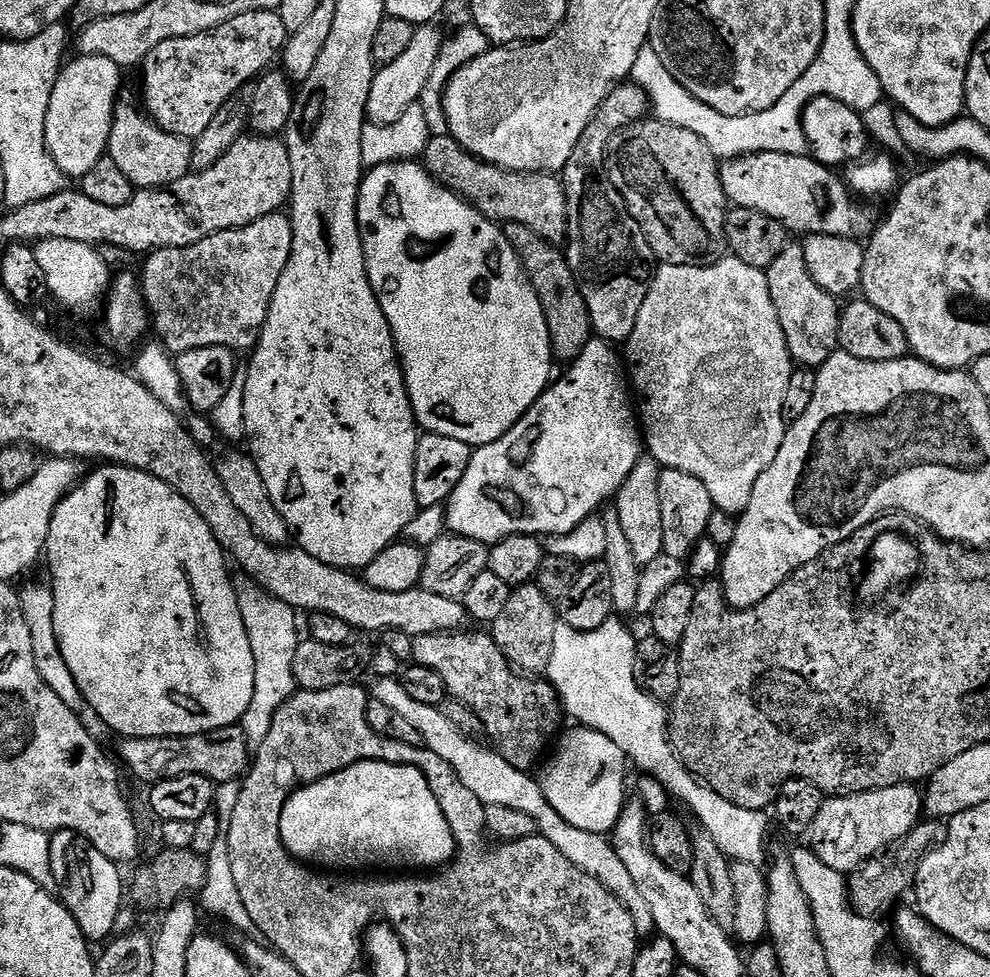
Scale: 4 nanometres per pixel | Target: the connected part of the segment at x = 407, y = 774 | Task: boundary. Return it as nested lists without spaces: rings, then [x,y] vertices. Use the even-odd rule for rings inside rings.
[[[364,760],[361,764],[355,764],[349,768],[343,768],[340,772],[330,774],[313,784],[305,784],[296,788],[292,796],[289,797],[282,810],[280,840],[285,846],[292,844],[308,844],[307,863],[312,866],[319,866],[324,870],[340,870],[336,868],[400,868],[396,870],[436,870],[448,863],[456,855],[456,839],[454,838],[450,826],[446,822],[446,814],[442,814],[440,800],[430,790],[426,778],[417,768],[402,766],[401,764],[387,764],[386,762],[374,762]]]

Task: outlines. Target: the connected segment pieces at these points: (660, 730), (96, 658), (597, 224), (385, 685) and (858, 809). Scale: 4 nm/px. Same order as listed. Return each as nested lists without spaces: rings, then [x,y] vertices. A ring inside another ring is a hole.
[[[611,618],[589,632],[579,632],[557,623],[546,679],[559,696],[561,709],[567,715],[569,712],[577,725],[592,728],[610,738],[633,765],[636,763],[674,799],[681,800],[700,819],[699,827],[714,838],[718,850],[722,850],[729,861],[759,865],[764,856],[764,839],[768,836],[767,815],[726,802],[726,798],[701,784],[678,759],[668,738],[665,705],[648,695],[636,680],[637,637],[632,637],[627,626],[618,621]]]
[[[100,466],[97,472],[92,472],[87,476],[88,473],[61,500],[60,504],[54,510],[54,518],[50,522],[50,534],[48,535],[48,547],[46,549],[46,561],[48,560],[49,566],[52,567],[50,589],[54,596],[54,630],[57,634],[58,646],[61,648],[62,656],[66,660],[66,666],[70,668],[70,672],[74,676],[74,682],[77,683],[78,690],[84,696],[85,705],[89,709],[92,707],[100,715],[101,722],[106,727],[113,728],[118,734],[117,737],[120,738],[193,736],[194,734],[202,734],[203,732],[213,732],[231,724],[239,725],[244,719],[246,710],[250,710],[250,698],[254,698],[254,678],[256,677],[256,671],[254,670],[254,650],[250,650],[250,638],[246,638],[246,622],[242,622],[242,610],[238,610],[238,598],[236,597],[236,586],[233,577],[228,577],[228,568],[224,565],[226,553],[214,538],[210,526],[206,526],[206,518],[202,518],[202,514],[198,514],[198,510],[194,510],[194,506],[190,506],[190,502],[186,502],[186,498],[182,498],[182,494],[178,494],[170,486],[166,486],[166,482],[162,482],[158,478],[154,478],[137,468],[127,466]]]
[[[635,82],[615,85],[601,102],[592,123],[586,126],[579,150],[570,154],[570,162],[566,162],[562,173],[568,219],[568,265],[576,279],[579,299],[580,296],[584,299],[588,311],[587,323],[599,339],[613,346],[623,345],[630,338],[654,272],[651,267],[648,269],[649,257],[638,239],[637,229],[626,219],[616,193],[606,190],[604,154],[608,139],[619,129],[637,123],[649,108],[648,95]]]
[[[380,678],[375,682],[377,684],[370,688],[374,699],[390,706],[390,710],[398,710],[398,714],[402,714],[402,718],[407,718],[414,725],[414,730],[418,730],[418,734],[422,734],[424,747],[429,748],[434,754],[438,754],[438,758],[442,758],[442,762],[446,762],[453,768],[458,774],[458,778],[462,778],[462,782],[466,782],[470,791],[478,794],[478,798],[483,804],[486,806],[489,804],[510,806],[510,810],[522,810],[522,814],[530,814],[530,818],[534,818],[536,823],[537,833],[546,837],[554,846],[554,850],[558,850],[558,854],[570,858],[570,862],[574,862],[574,866],[578,866],[578,870],[590,874],[590,878],[598,878],[598,882],[602,882],[602,886],[606,886],[606,890],[613,892],[626,906],[626,910],[630,910],[630,918],[634,918],[637,937],[648,938],[656,932],[656,923],[650,914],[650,906],[646,906],[642,894],[638,894],[638,886],[634,886],[634,878],[630,878],[630,873],[626,871],[622,858],[618,858],[611,839],[607,835],[590,833],[588,830],[580,830],[568,825],[566,819],[562,818],[543,796],[539,779],[533,778],[531,780],[528,777],[531,775],[525,769],[510,766],[510,762],[506,762],[506,758],[502,758],[495,750],[489,750],[487,747],[484,749],[482,745],[467,740],[438,709],[431,708],[430,705],[423,704],[420,700],[415,700],[399,684],[399,679]]]
[[[899,784],[853,796],[833,796],[825,799],[810,829],[812,853],[830,870],[851,874],[864,863],[912,833],[922,820],[922,792],[917,785]]]

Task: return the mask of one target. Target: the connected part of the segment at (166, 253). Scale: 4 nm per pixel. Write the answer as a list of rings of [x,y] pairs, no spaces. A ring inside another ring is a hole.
[[[279,212],[250,226],[220,231],[185,248],[158,248],[155,252],[147,253],[144,276],[142,272],[142,291],[144,303],[148,305],[151,327],[154,332],[156,328],[160,335],[159,343],[172,354],[210,346],[233,350],[255,348],[292,246],[292,223],[285,213]]]

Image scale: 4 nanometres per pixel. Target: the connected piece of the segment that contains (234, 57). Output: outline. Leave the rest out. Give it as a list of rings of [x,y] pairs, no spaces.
[[[247,11],[214,30],[154,46],[142,65],[147,115],[170,134],[195,138],[210,126],[214,114],[239,93],[236,91],[244,83],[255,81],[273,65],[272,60],[283,51],[289,35],[279,11]]]

